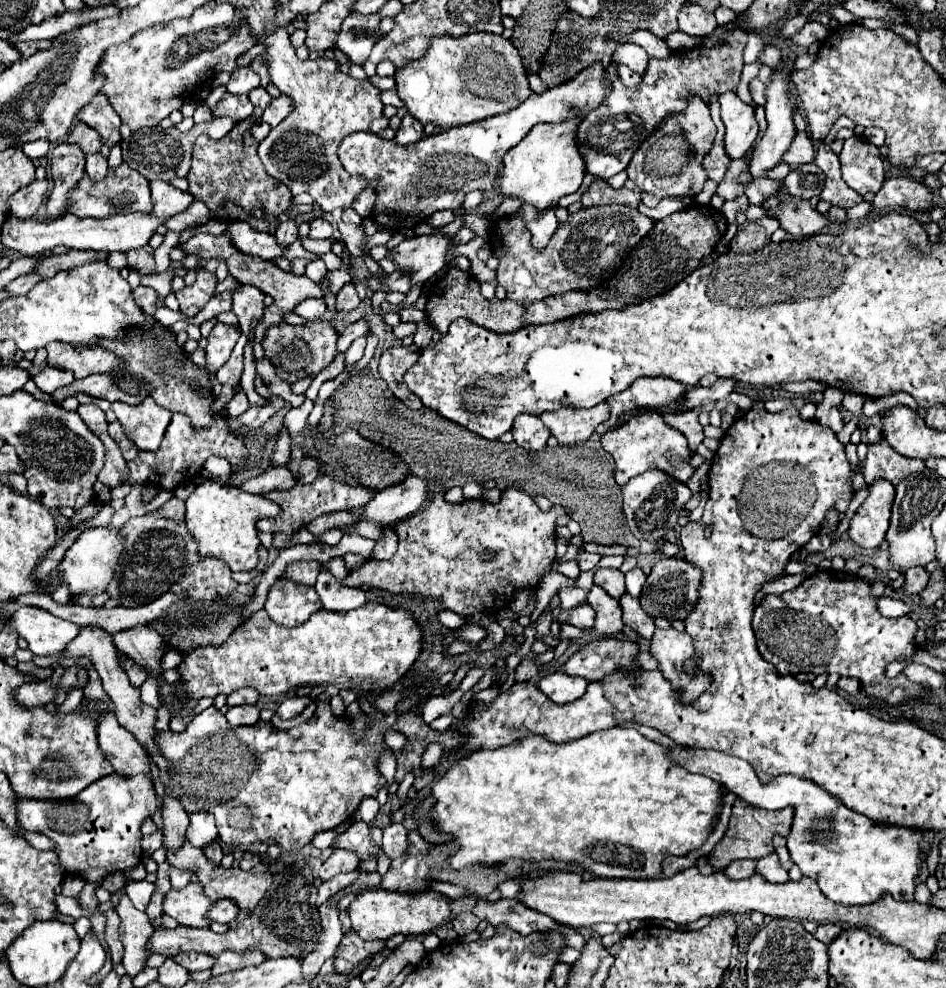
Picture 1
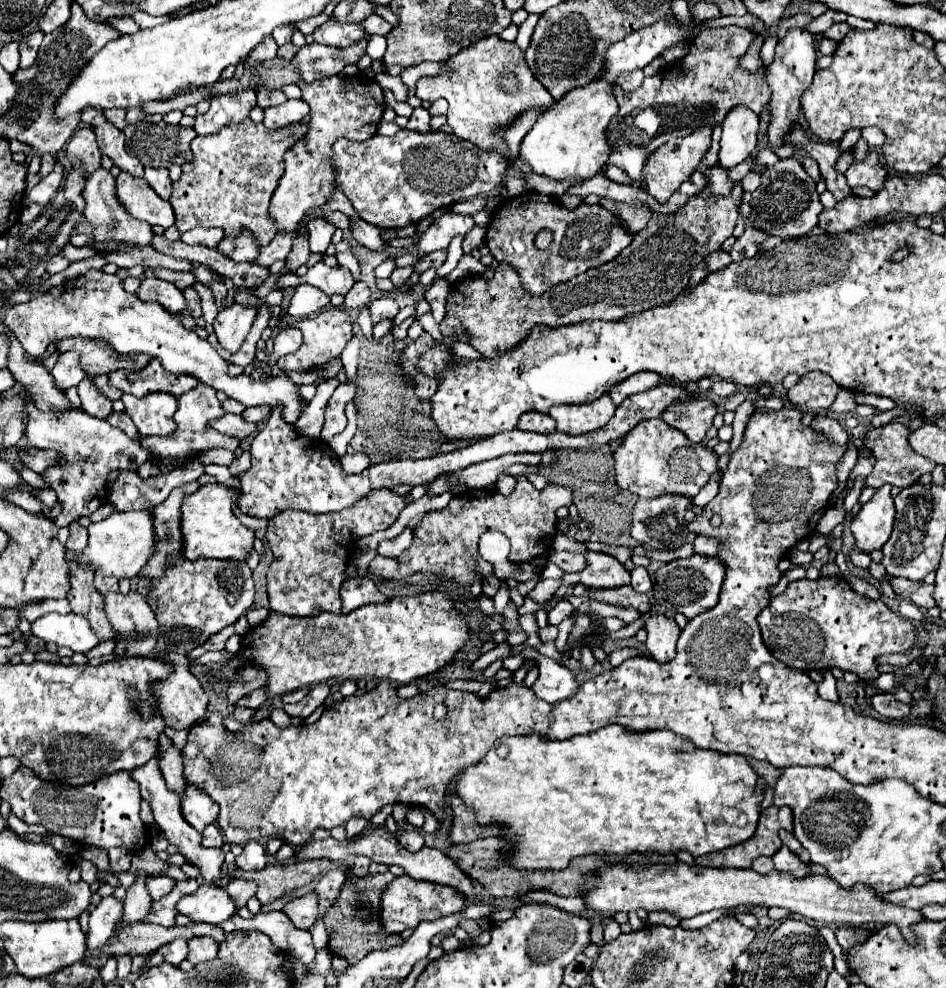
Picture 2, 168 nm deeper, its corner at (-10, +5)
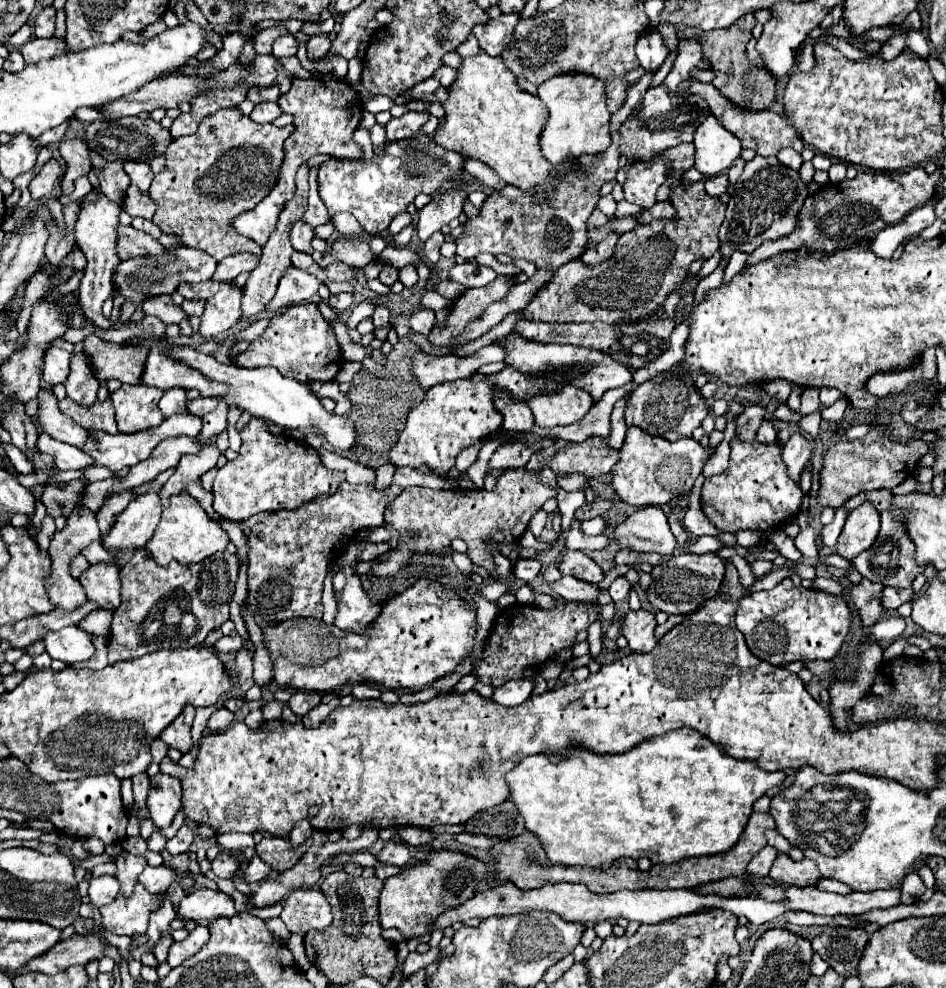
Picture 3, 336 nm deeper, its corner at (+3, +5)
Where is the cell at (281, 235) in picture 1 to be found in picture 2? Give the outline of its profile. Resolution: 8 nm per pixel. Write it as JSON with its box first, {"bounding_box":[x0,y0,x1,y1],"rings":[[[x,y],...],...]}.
{"bounding_box":[255,231,295,265],"rings":[[[295,231],[291,233],[277,233],[273,241],[261,249],[261,255],[255,259],[259,265],[273,265],[279,259],[285,259],[291,253],[291,245],[295,239]]]}

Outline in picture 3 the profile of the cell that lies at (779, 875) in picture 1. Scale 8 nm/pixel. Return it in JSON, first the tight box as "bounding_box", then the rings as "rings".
{"bounding_box":[770,855,820,885],"rings":[[[778,855],[772,869],[770,869],[770,877],[786,883],[786,885],[816,885],[816,881],[820,881],[820,871],[818,865],[812,859],[802,859],[802,861],[794,861],[788,855]]]}

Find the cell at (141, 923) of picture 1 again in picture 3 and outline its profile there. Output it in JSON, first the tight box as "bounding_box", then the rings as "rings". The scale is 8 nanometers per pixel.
{"bounding_box":[116,851,146,893],"rings":[[[122,851],[116,859],[116,867],[118,867],[116,877],[120,881],[120,891],[130,893],[130,889],[134,887],[134,881],[142,873],[142,869],[146,867],[146,859],[140,855],[132,855],[128,851]]]}

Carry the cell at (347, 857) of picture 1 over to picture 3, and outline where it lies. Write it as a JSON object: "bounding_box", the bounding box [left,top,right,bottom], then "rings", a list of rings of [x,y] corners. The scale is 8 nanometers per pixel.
{"bounding_box":[280,889,332,935],"rings":[[[298,889],[284,901],[280,919],[286,923],[290,933],[304,935],[310,929],[326,929],[332,923],[330,903],[322,897],[320,889]]]}

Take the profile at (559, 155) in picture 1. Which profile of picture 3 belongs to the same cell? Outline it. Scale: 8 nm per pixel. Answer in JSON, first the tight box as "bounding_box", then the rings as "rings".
{"bounding_box":[538,73,610,163],"rings":[[[564,73],[538,85],[538,97],[550,111],[540,137],[540,147],[550,163],[562,163],[566,157],[582,153],[600,153],[610,145],[610,113],[606,109],[606,81],[588,73]]]}

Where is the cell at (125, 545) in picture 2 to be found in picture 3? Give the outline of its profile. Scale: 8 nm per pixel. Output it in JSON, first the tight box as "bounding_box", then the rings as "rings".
{"bounding_box":[102,491,162,551],"rings":[[[148,491],[132,499],[126,511],[118,515],[106,539],[102,539],[102,545],[114,551],[132,551],[144,547],[160,521],[160,513],[162,505],[158,493]]]}

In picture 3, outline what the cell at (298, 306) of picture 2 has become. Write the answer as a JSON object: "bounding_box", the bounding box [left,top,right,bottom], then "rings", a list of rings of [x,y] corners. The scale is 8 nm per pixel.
{"bounding_box":[266,267,320,311],"rings":[[[288,267],[286,273],[280,277],[278,289],[274,299],[266,305],[266,311],[282,311],[290,305],[306,303],[314,293],[318,293],[320,281],[314,275],[308,275],[302,269]]]}

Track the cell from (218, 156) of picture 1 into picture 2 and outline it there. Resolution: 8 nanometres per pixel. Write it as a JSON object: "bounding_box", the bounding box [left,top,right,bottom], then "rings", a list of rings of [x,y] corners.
{"bounding_box":[169,119,307,245],"rings":[[[251,119],[227,125],[219,133],[195,137],[191,141],[193,163],[183,165],[183,175],[173,183],[169,203],[175,211],[175,227],[185,233],[197,225],[203,229],[221,227],[225,235],[251,229],[259,237],[259,245],[267,245],[275,233],[275,219],[269,215],[269,201],[283,175],[283,153],[303,137],[307,125],[291,123],[283,129],[267,129]]]}

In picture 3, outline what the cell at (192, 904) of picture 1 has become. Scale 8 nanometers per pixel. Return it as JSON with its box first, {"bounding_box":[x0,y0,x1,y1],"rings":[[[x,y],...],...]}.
{"bounding_box":[178,889,234,921],"rings":[[[196,889],[194,893],[186,895],[178,905],[178,915],[186,921],[198,919],[218,919],[218,917],[234,917],[234,901],[222,891],[210,889]]]}

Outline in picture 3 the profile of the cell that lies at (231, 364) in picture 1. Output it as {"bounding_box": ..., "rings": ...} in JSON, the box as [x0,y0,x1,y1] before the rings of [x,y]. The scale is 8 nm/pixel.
{"bounding_box":[242,163,308,317],"rings":[[[302,163],[300,169],[298,169],[298,173],[296,173],[296,191],[294,191],[294,197],[290,201],[286,201],[284,209],[280,211],[276,229],[270,233],[268,243],[262,247],[260,263],[250,273],[250,277],[248,277],[246,285],[244,285],[244,299],[242,299],[242,315],[244,317],[252,317],[252,315],[258,315],[260,311],[264,311],[266,303],[274,297],[274,289],[278,285],[278,277],[282,277],[282,273],[292,265],[290,263],[290,255],[294,253],[294,249],[290,245],[290,229],[302,217],[302,213],[306,211],[306,205],[308,205],[308,163]]]}

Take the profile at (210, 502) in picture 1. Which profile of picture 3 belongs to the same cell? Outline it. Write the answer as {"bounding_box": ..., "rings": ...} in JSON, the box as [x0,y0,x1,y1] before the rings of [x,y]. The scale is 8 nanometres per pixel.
{"bounding_box":[144,493,230,567],"rings":[[[180,493],[170,497],[170,505],[162,511],[162,519],[154,531],[154,537],[146,543],[144,549],[152,555],[152,559],[160,567],[166,567],[170,561],[198,563],[218,551],[224,551],[228,541],[230,539],[226,531],[212,517],[208,517],[208,513],[200,507],[200,503],[188,493]]]}

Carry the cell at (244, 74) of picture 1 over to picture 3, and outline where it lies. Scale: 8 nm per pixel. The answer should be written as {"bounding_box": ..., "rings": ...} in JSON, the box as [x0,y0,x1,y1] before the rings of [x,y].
{"bounding_box":[252,25,288,53],"rings":[[[276,25],[276,27],[270,27],[270,29],[256,33],[252,39],[256,53],[272,53],[272,43],[286,33],[288,33],[288,29],[284,25]]]}

